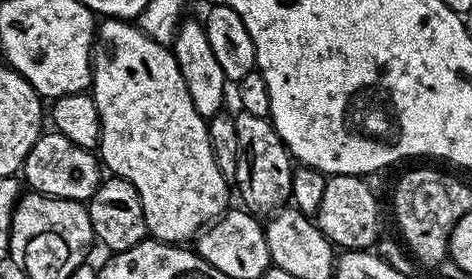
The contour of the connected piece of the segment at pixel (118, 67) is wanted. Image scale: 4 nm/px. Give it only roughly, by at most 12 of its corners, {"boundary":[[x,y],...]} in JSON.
{"boundary":[[99,25],[98,156],[177,246],[229,211],[178,62]]}

